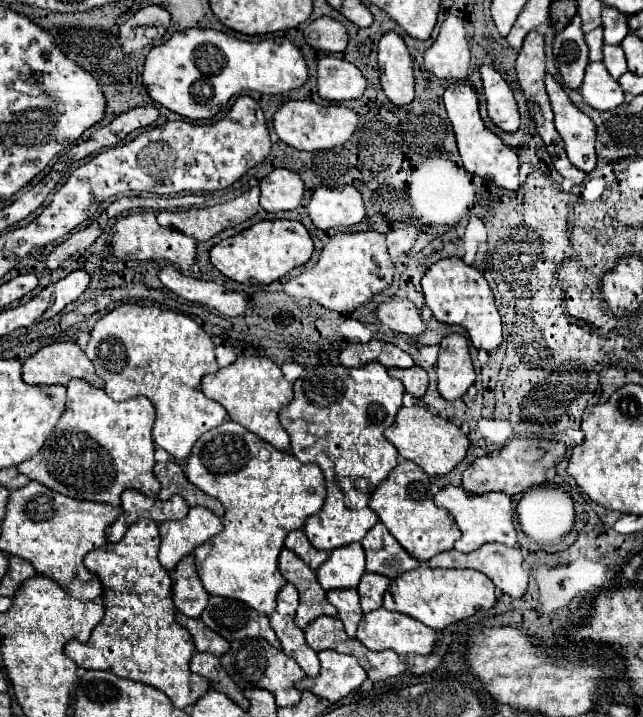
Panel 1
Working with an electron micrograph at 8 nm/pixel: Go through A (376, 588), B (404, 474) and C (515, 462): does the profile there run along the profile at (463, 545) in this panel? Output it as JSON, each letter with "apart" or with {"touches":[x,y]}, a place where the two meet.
{"A":"apart","B":{"touches":[452,517]},"C":{"touches":[486,492]}}

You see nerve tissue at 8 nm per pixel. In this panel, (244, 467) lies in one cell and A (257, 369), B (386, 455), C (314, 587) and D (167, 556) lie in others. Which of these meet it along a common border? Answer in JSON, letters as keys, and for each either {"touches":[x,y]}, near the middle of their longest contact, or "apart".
{"A":{"touches":[258,436]},"B":{"touches":[324,481]},"C":{"touches":[278,566]},"D":{"touches":[212,536]}}

